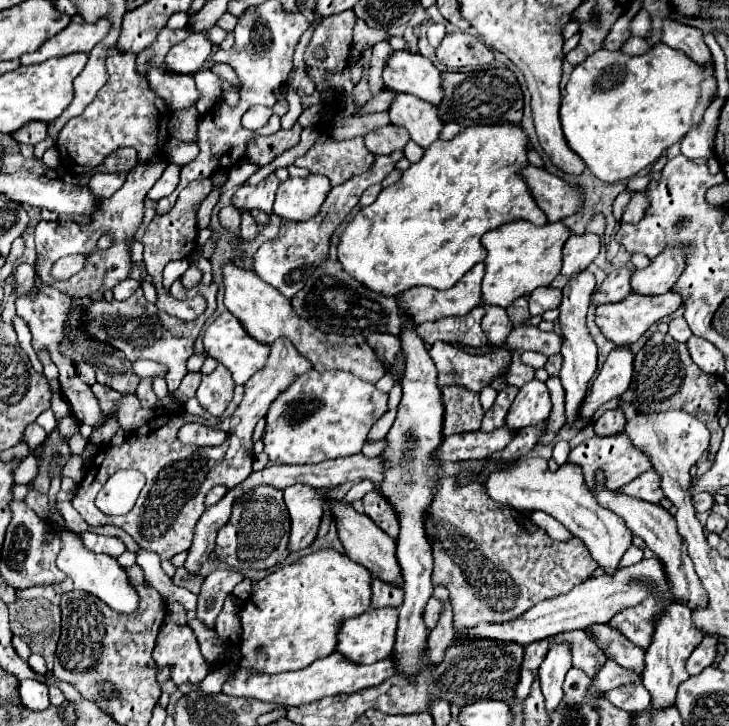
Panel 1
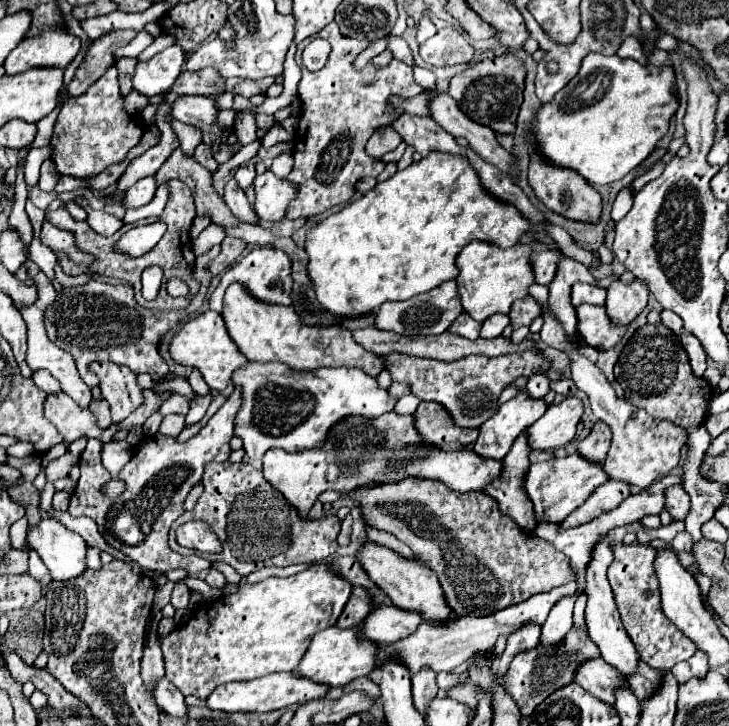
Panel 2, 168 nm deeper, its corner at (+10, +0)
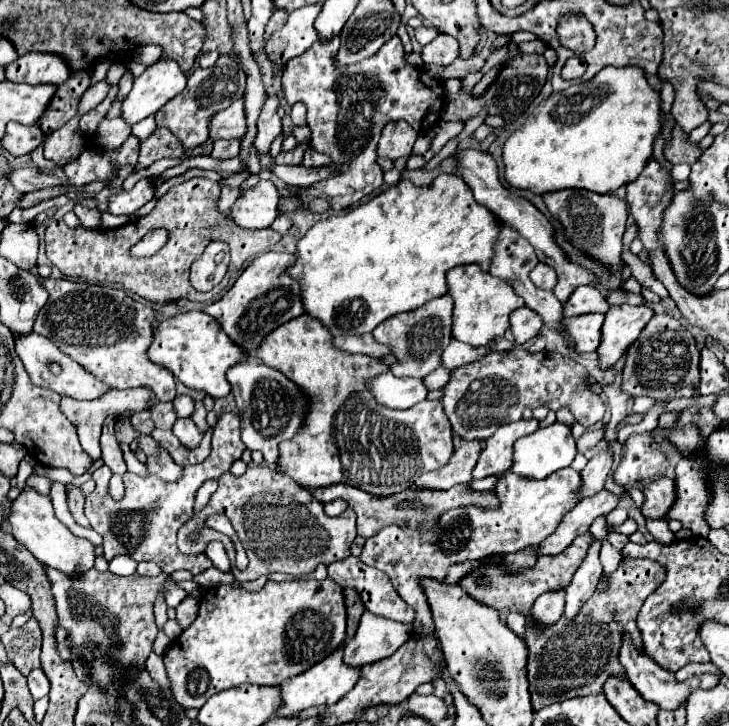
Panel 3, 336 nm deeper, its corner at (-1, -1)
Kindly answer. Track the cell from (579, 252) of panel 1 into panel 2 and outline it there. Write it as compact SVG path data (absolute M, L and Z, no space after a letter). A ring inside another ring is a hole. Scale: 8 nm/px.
M543 250L533 254L533 270L535 270L535 280L537 284L549 286L557 274L557 266L563 260L563 252L557 250Z

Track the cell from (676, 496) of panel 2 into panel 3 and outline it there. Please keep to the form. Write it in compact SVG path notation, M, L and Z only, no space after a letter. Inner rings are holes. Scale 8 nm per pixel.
M658 477L644 485L644 505L640 507L640 513L648 519L662 519L664 513L672 507L672 501L676 499L674 481L668 477Z

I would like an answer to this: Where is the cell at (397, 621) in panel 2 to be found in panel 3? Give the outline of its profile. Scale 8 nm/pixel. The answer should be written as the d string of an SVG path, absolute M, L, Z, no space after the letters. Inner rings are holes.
M364 611L356 635L344 643L344 663L360 669L390 657L412 637L412 633L414 629L408 629L408 625L396 625L396 621Z

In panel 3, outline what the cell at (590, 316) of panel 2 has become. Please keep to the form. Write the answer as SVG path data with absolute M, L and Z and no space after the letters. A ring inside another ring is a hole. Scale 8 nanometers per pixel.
M580 315L562 321L564 331L568 333L568 341L574 345L576 353L592 353L600 343L600 325L604 323L604 315Z

